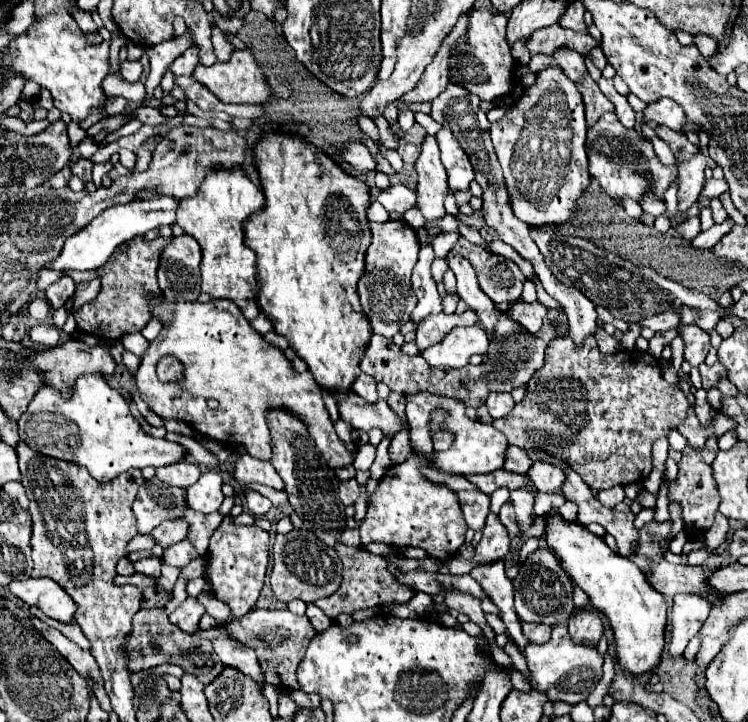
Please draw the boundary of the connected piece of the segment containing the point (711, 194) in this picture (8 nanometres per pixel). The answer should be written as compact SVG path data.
M709 178L703 186L703 196L707 198L717 198L721 196L723 192L727 190L727 182L725 180L715 180L715 178Z

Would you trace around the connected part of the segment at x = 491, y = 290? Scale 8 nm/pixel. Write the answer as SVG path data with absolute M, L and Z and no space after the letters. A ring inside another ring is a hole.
M465 236L457 238L457 244L451 248L451 252L461 254L473 264L481 290L495 304L515 302L521 298L523 284L527 278L513 260L507 260L501 254L487 252L485 248L471 244Z

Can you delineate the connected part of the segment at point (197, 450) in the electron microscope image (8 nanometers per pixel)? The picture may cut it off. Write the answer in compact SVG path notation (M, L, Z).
M167 432L165 439L185 447L192 458L199 464L205 465L208 468L218 467L219 461L217 457L202 445L196 445L199 443L195 439L187 438L186 436L181 436L172 432Z

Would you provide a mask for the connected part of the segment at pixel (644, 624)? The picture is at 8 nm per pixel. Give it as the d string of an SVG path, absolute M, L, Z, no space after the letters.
M557 512L547 514L545 540L549 548L559 556L563 570L589 596L591 606L609 620L621 670L633 676L653 672L659 666L665 648L667 604L663 594L649 586L645 574L631 560L625 560L613 552L603 538L595 536L587 530L587 526L579 522L569 522Z

